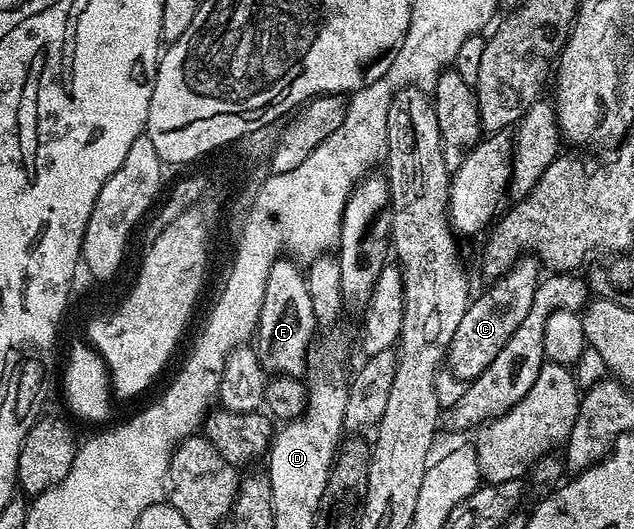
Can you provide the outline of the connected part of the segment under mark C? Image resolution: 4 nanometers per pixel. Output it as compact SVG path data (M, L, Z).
M523 256L515 265L506 270L499 278L490 283L491 286L479 299L472 301L467 307L465 316L461 316L461 324L457 324L457 332L453 332L453 340L447 348L446 365L451 365L451 374L455 378L470 380L479 378L489 364L493 364L497 352L509 344L509 336L517 332L521 320L529 316L529 308L533 308L533 296L541 281L541 266L534 257Z

